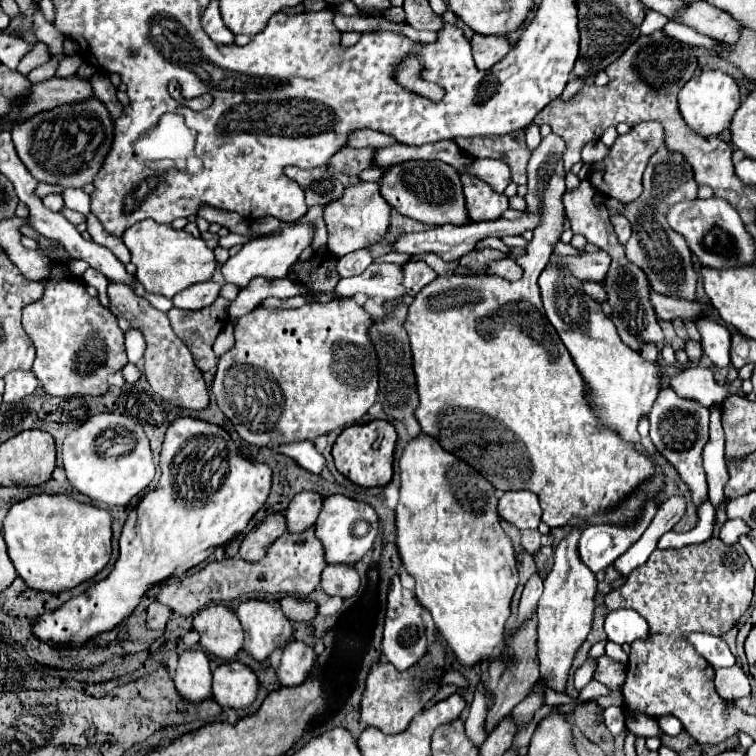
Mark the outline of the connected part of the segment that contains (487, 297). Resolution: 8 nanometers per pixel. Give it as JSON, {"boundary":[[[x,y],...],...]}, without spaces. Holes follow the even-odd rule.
{"boundary":[[[551,133],[541,139],[527,163],[527,213],[539,213],[541,223],[533,229],[527,255],[519,259],[525,271],[523,279],[511,283],[495,275],[437,277],[413,297],[403,323],[411,343],[419,395],[415,417],[423,433],[433,437],[447,453],[477,469],[495,489],[529,489],[539,495],[543,521],[549,527],[567,525],[573,515],[591,517],[603,513],[653,475],[653,463],[633,445],[623,443],[615,433],[599,425],[589,411],[583,397],[583,379],[543,313],[537,279],[557,245],[557,215],[565,215],[563,149],[565,141]],[[459,407],[479,413],[459,413]]]}

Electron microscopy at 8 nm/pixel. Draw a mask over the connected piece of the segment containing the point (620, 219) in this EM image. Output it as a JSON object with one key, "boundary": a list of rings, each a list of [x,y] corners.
{"boundary":[[[611,213],[611,223],[615,227],[619,243],[625,245],[629,241],[629,237],[631,237],[631,225],[629,225],[629,221],[623,215],[619,215],[619,213]]]}

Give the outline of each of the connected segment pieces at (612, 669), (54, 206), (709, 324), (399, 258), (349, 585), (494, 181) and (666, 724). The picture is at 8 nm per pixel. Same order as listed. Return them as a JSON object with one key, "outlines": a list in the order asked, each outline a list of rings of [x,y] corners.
{"outlines":[[[[603,655],[597,661],[597,671],[595,671],[594,679],[597,679],[611,691],[619,690],[623,685],[623,679],[625,679],[625,665],[613,661],[607,655]]],[[[55,193],[55,195],[47,195],[45,199],[43,199],[43,205],[47,207],[47,209],[51,209],[51,211],[55,211],[55,213],[59,213],[63,207],[65,207],[65,203],[63,203],[63,197],[61,197],[61,193]]],[[[701,319],[695,323],[699,333],[701,333],[701,345],[705,355],[717,365],[717,367],[729,367],[731,365],[731,355],[729,355],[729,347],[731,347],[731,333],[723,327],[717,325],[711,319]]],[[[390,252],[384,256],[375,259],[375,262],[389,262],[404,265],[409,262],[411,255],[405,253]]],[[[327,565],[321,575],[321,589],[327,595],[349,599],[359,589],[359,573],[351,565]]],[[[473,159],[469,165],[459,169],[459,175],[475,175],[487,181],[497,193],[503,193],[503,189],[511,183],[509,167],[497,159]]],[[[671,715],[659,717],[659,719],[657,719],[657,723],[659,723],[659,727],[663,729],[663,733],[667,733],[667,735],[679,735],[679,733],[683,731],[681,721],[679,721],[677,717],[671,717]]]]}

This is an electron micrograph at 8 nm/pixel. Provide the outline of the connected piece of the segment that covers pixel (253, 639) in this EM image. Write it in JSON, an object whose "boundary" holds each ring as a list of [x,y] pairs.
{"boundary":[[[247,599],[239,605],[237,617],[245,631],[243,649],[263,661],[277,647],[285,647],[291,639],[291,621],[283,617],[277,601],[267,599]]]}

